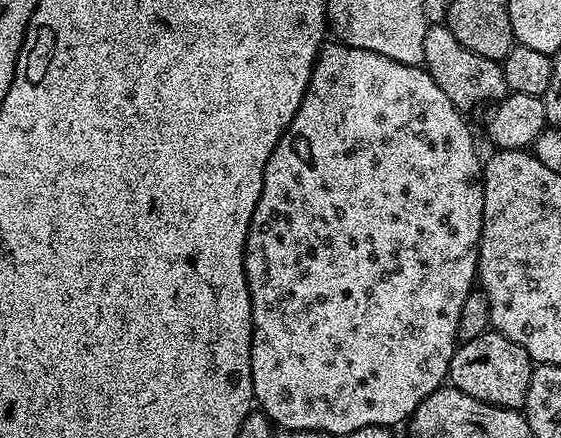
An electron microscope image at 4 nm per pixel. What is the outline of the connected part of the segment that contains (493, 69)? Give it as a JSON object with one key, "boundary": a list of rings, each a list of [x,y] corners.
{"boundary":[[[446,24],[428,25],[423,66],[431,73],[433,80],[437,80],[441,92],[445,92],[452,104],[464,112],[470,112],[474,106],[494,104],[509,93],[502,65],[485,56],[477,56],[477,52],[469,52],[469,48],[465,48],[465,44],[461,44],[461,40],[449,32]]]}

